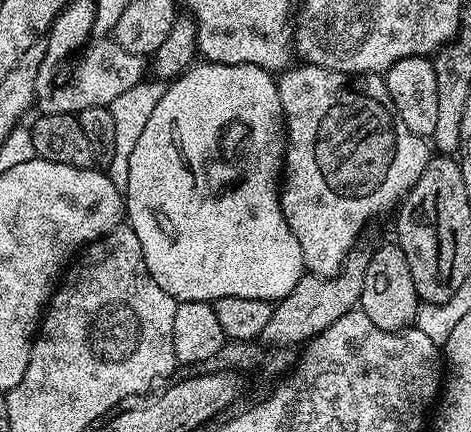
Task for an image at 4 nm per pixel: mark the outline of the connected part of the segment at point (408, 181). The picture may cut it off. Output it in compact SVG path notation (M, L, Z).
M306 62L300 65L286 69L277 80L287 138L279 201L289 230L301 245L304 269L313 276L336 276L363 227L374 216L391 207L392 211L421 178L427 169L429 144L401 122L382 75L338 72Z

